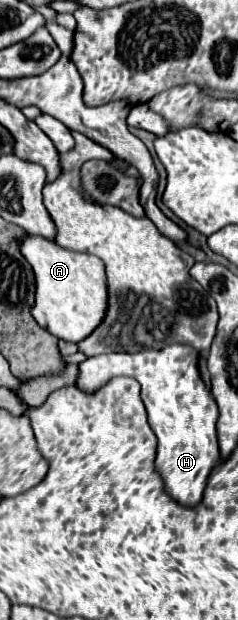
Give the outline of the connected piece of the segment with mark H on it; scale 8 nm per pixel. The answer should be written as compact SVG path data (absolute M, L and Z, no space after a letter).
M170 344L162 350L144 350L144 352L136 352L136 354L114 352L114 354L92 356L92 358L78 364L76 386L82 388L82 392L86 392L86 394L94 394L100 390L100 386L110 382L110 378L114 378L114 376L130 376L130 378L138 380L142 386L140 396L142 396L142 402L146 406L148 424L158 438L156 470L164 480L164 492L182 506L196 506L202 500L210 472L214 470L214 466L218 466L222 462L218 438L216 438L218 406L198 374L198 352L186 344Z

